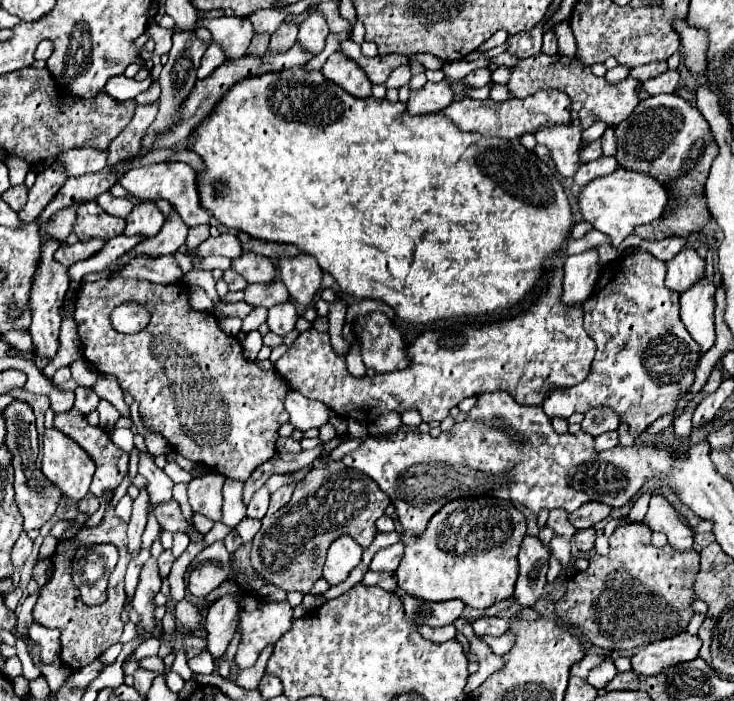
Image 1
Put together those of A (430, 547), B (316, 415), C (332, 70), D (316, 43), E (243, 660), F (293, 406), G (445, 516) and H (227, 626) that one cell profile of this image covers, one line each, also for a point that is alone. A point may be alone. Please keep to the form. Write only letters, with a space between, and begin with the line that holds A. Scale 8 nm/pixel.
A G
B F
C
D
E
H

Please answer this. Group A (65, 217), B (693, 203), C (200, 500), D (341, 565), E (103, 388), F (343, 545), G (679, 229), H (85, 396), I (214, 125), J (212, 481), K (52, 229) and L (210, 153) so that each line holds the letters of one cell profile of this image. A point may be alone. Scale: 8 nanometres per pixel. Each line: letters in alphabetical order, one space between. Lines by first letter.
A K
B G
C J
D F
E
H
I L

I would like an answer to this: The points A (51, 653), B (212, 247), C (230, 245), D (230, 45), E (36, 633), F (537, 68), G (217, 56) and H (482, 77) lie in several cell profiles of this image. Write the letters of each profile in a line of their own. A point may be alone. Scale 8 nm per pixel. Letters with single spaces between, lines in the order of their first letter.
A E
B C
D
F
G
H

